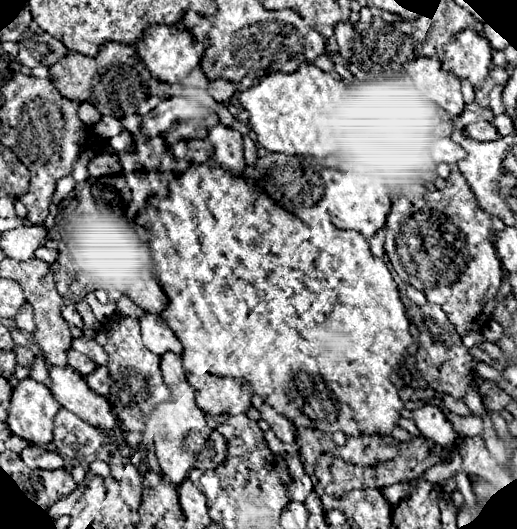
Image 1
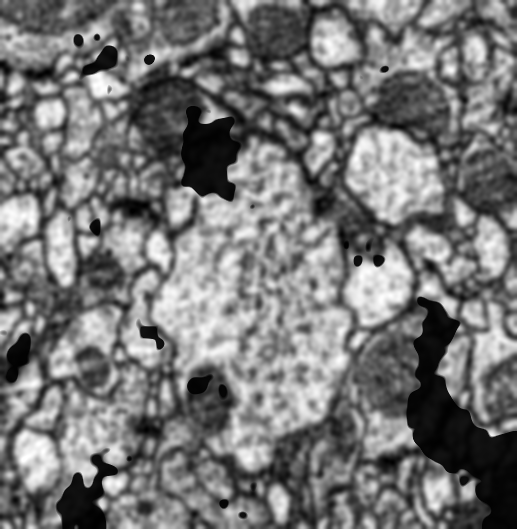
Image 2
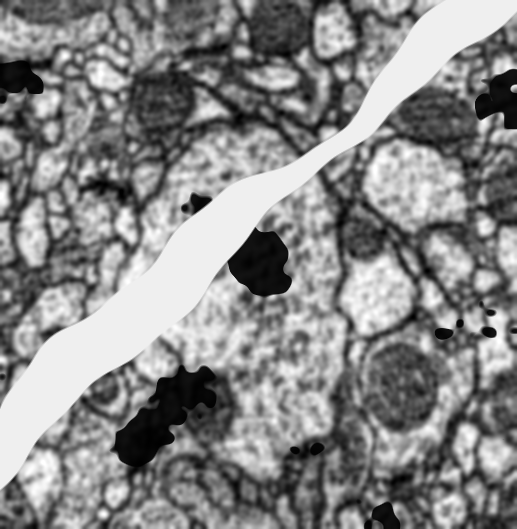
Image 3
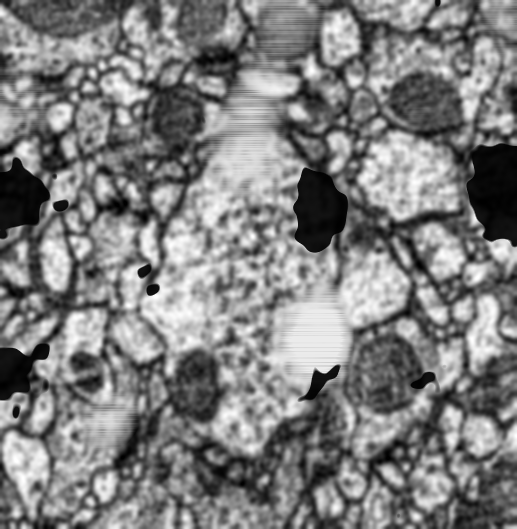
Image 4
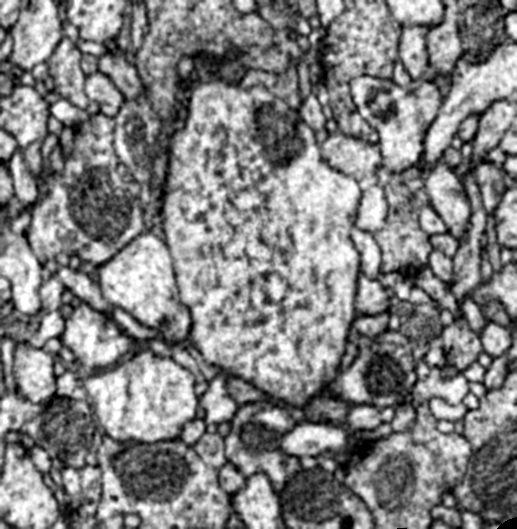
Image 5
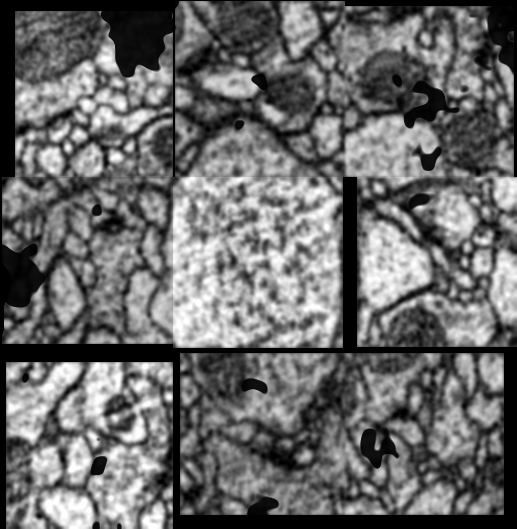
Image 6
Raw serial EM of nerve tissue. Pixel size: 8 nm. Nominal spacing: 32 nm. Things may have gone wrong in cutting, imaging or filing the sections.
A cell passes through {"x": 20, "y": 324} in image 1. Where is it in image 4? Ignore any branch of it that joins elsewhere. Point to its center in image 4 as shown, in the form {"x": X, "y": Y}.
{"x": 68, "y": 146}

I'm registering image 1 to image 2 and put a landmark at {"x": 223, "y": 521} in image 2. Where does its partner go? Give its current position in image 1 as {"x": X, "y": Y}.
{"x": 402, "y": 473}

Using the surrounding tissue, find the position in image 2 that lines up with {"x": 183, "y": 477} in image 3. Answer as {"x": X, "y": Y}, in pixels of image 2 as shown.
{"x": 182, "y": 469}

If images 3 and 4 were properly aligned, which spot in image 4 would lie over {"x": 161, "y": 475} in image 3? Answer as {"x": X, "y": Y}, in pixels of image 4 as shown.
{"x": 149, "y": 464}

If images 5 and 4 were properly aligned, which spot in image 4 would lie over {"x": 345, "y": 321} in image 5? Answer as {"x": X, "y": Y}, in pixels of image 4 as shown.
{"x": 195, "y": 183}

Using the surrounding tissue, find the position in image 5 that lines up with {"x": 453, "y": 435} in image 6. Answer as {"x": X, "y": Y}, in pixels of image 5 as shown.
{"x": 23, "y": 117}

